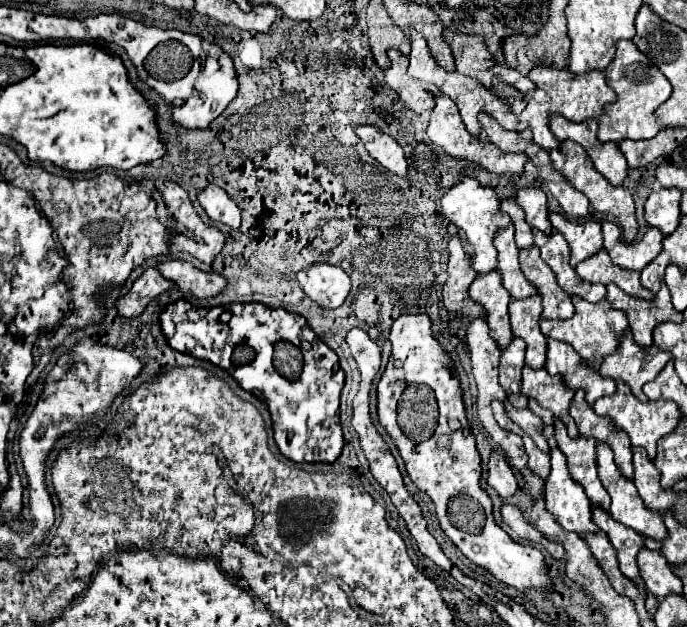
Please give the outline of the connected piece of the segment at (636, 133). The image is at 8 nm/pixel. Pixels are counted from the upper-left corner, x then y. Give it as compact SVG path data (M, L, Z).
M631 40L617 42L615 60L607 66L607 84L617 92L615 104L605 104L603 114L599 116L597 136L601 142L619 142L623 138L631 140L647 140L659 132L659 124L655 118L655 110L663 104L665 98L671 96L671 84L661 74L661 70L651 64L651 60L639 52L639 48Z

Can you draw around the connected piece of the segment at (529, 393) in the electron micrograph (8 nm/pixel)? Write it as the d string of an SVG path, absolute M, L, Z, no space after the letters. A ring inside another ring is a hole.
M525 366L523 368L523 394L527 398L535 398L541 406L549 408L555 414L555 418L559 418L567 426L571 436L579 434L573 418L569 416L569 404L575 392L563 382L563 376L551 376L549 372L545 372L545 368L533 370Z

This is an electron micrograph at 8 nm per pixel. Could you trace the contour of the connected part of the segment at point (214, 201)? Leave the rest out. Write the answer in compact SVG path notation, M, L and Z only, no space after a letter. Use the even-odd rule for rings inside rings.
M207 186L203 192L199 192L199 202L205 210L205 214L215 220L223 222L229 228L239 228L241 224L241 212L237 204L227 196L227 192L219 186Z

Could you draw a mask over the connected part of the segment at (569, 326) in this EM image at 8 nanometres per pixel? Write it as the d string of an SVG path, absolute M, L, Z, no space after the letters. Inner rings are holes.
M573 296L573 306L575 306L575 314L569 320L545 320L545 318L541 318L539 320L541 332L553 340L563 340L563 342L571 344L587 364L591 364L593 368L599 370L603 356L617 350L621 332L627 328L627 316L625 316L625 312L619 312L617 308L613 308L607 302L607 298L591 304L587 300L581 300L579 296Z

